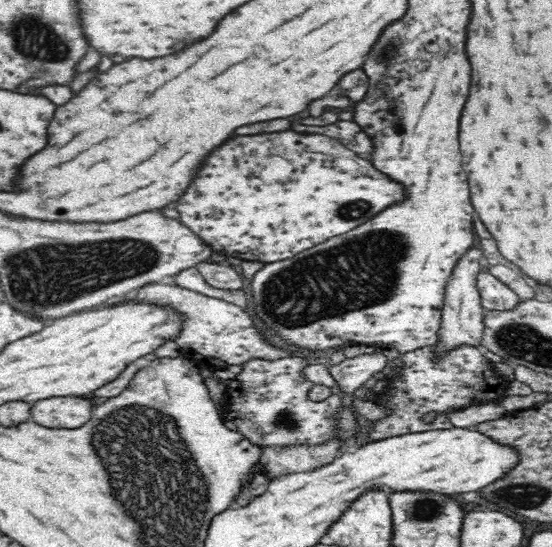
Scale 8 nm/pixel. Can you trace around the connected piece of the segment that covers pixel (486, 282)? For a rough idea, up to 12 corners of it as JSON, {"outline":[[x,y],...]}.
{"outline":[[486,269],[476,286],[485,311],[508,311],[521,302]]}

